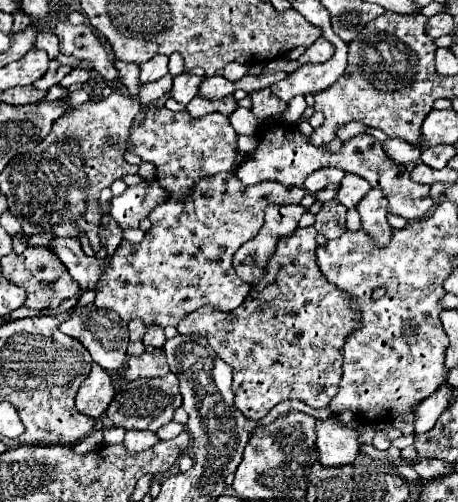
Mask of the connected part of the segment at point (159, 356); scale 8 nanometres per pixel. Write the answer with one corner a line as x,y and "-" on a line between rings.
158,350
156,354
142,354
138,358
130,356
128,358
128,368
124,370
124,380
130,382
130,380
136,380
136,378
158,378
158,376
164,376
166,372
170,372
170,366
166,362
166,356
162,350

